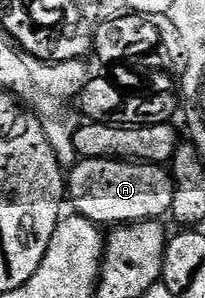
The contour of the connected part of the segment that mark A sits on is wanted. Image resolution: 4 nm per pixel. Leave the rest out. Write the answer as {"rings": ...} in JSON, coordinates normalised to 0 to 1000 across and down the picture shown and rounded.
{"rings":[[[600,530],[410,534],[341,564],[317,601],[317,641],[361,718],[405,721],[434,742],[488,755],[595,755],[698,748],[717,735],[790,738],[829,711],[854,644],[849,597],[810,557],[771,547],[624,540]]]}

